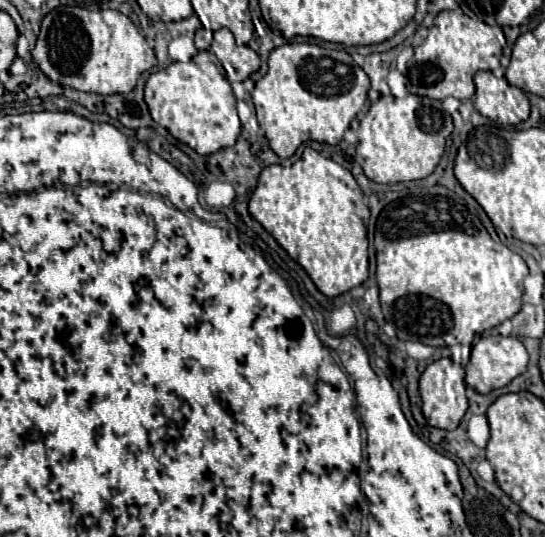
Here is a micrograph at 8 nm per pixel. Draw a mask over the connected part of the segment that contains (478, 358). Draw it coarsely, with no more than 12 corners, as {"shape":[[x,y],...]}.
{"shape":[[513,335],[481,337],[465,383],[479,393],[509,385],[527,369]]}

